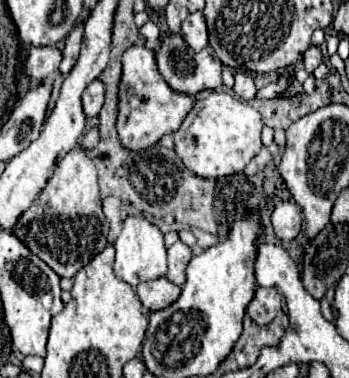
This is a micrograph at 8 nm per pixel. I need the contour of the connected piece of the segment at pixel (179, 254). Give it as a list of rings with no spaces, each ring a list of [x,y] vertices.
[[[177,241],[167,249],[167,255],[169,255],[169,271],[165,277],[175,285],[183,285],[185,283],[185,269],[193,257],[191,249],[185,243]]]

